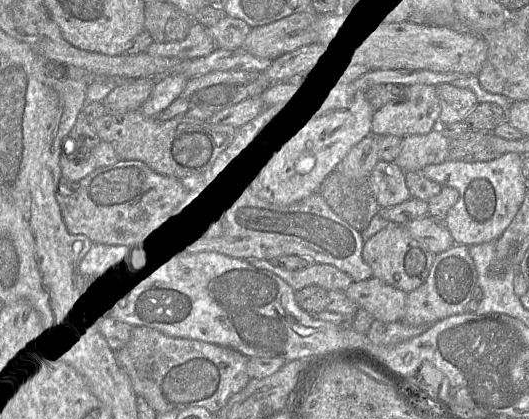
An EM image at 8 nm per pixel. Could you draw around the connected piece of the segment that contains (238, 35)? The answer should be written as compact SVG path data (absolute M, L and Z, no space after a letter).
M225 16L215 25L206 27L217 49L241 48L252 28L243 20Z

